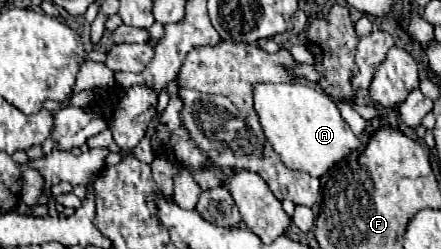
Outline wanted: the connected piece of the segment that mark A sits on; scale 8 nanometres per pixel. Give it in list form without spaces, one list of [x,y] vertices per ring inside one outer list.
[[[301,82],[257,84],[253,88],[253,108],[259,116],[265,138],[289,170],[323,176],[335,162],[359,146],[359,138],[341,118],[335,100],[323,90]]]

